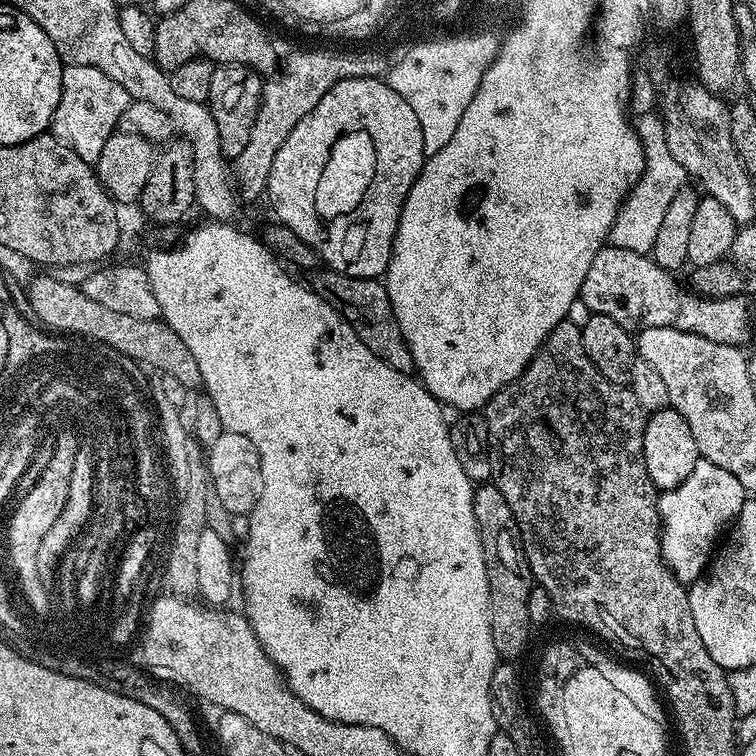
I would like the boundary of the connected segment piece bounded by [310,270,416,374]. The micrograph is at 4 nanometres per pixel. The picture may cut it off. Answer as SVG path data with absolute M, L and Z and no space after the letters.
M316 270L311 273L310 287L313 292L342 316L347 324L356 331L358 338L386 362L386 366L394 366L399 372L415 373L414 358L402 338L402 330L398 330L398 322L394 318L394 310L390 306L390 298L383 283L379 279L358 278L345 272Z

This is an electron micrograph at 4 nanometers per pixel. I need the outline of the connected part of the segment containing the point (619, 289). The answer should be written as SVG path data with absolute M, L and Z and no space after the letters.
M605 246L594 254L594 262L590 262L586 278L582 278L578 299L586 302L593 313L606 314L606 318L614 318L618 326L629 330L666 326L710 338L710 342L747 345L752 312L743 295L712 299L697 295L683 284L684 289L676 279L673 273L654 263L651 255Z

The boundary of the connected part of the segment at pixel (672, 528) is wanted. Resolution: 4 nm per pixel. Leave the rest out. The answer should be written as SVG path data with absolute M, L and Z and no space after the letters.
M702 458L686 482L668 492L660 492L659 497L660 545L664 563L681 584L690 586L704 575L717 551L722 533L735 520L738 510L742 510L746 499L744 487L738 478L734 478L734 474Z

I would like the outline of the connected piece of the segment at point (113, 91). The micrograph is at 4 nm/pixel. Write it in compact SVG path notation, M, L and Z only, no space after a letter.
M65 64L62 74L62 94L58 98L58 106L52 115L51 135L57 136L62 143L70 146L82 162L96 165L98 154L102 154L102 146L106 146L106 138L120 128L120 119L130 102L126 89L118 86L114 78L102 74L94 66L78 66Z

